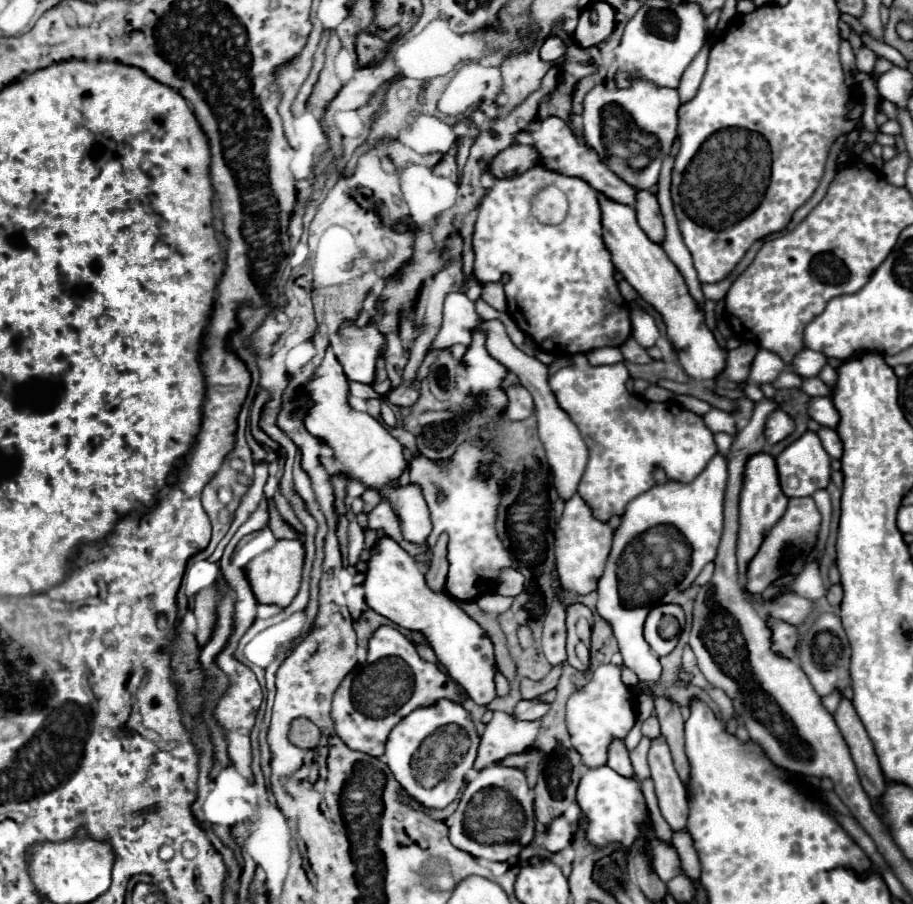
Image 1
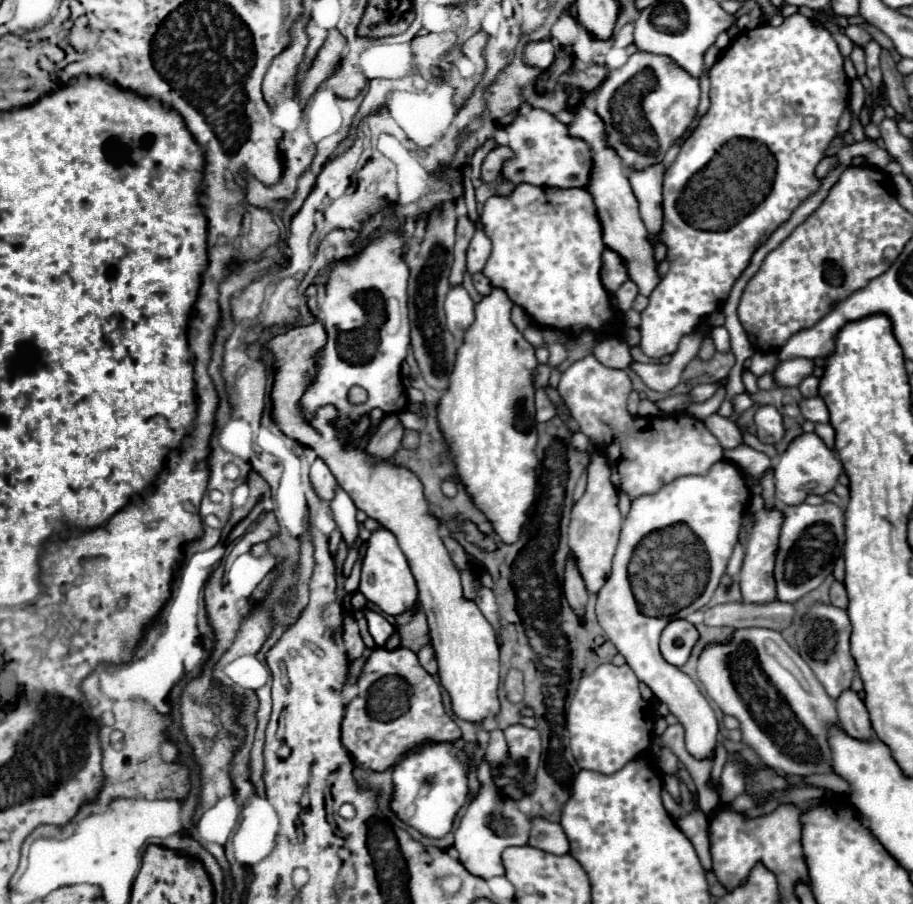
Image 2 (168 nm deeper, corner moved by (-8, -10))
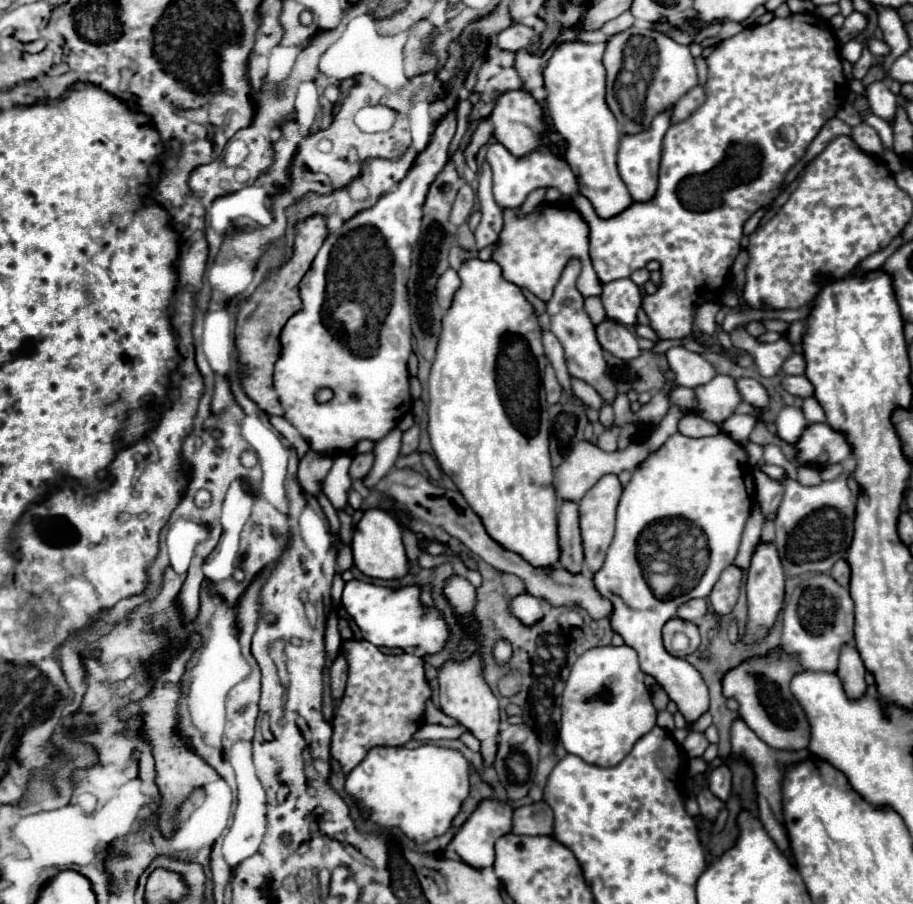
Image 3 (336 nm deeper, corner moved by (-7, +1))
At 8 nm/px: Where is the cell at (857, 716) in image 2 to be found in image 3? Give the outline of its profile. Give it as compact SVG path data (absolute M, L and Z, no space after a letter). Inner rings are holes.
M853 643L843 645L841 649L841 657L839 657L839 667L837 667L837 675L845 687L847 697L857 699L865 693L867 683L865 683L865 665L859 657L859 651Z

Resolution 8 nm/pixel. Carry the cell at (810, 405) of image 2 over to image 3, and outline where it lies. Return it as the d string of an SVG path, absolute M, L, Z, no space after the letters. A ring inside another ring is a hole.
M785 375L785 377L781 379L781 387L783 387L785 391L789 391L791 395L797 395L797 397L803 397L803 399L813 395L813 385L807 381L805 375L801 375L801 377Z

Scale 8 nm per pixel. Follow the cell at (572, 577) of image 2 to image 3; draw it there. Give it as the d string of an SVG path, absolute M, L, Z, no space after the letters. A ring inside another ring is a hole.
M559 501L557 521L559 521L559 541L561 541L561 565L571 573L579 573L583 563L583 545L577 525L577 503Z

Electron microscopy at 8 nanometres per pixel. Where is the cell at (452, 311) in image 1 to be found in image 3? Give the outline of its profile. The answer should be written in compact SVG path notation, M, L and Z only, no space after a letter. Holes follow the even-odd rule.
M447 269L439 279L437 279L437 303L441 305L441 309L449 309L453 293L459 289L461 279L457 275L457 271Z

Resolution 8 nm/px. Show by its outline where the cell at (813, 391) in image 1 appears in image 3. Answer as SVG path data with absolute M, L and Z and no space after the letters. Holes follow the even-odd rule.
M791 353L785 359L785 363L781 367L781 373L785 373L785 375L803 375L805 373L805 361L803 361L803 357L799 353Z

